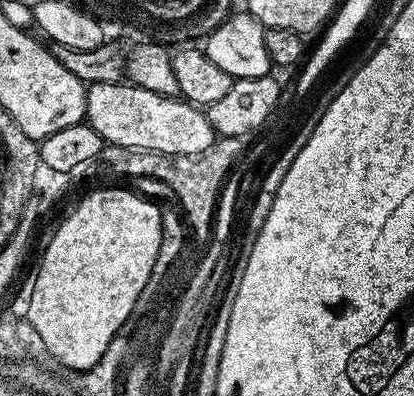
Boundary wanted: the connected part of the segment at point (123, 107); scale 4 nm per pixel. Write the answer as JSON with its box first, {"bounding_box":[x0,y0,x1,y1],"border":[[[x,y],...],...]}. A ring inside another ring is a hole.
{"bounding_box":[86,82,218,156],"border":[[[131,82],[87,85],[86,123],[104,139],[105,144],[141,148],[167,156],[202,154],[218,139],[207,115],[197,105],[176,96],[154,94]]]}

